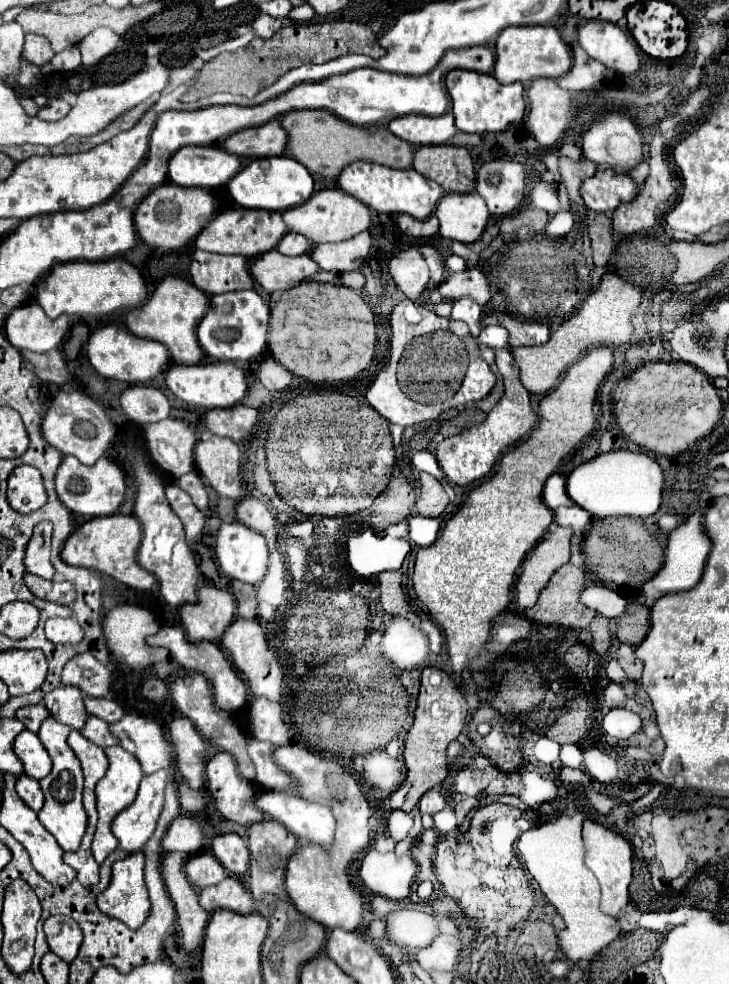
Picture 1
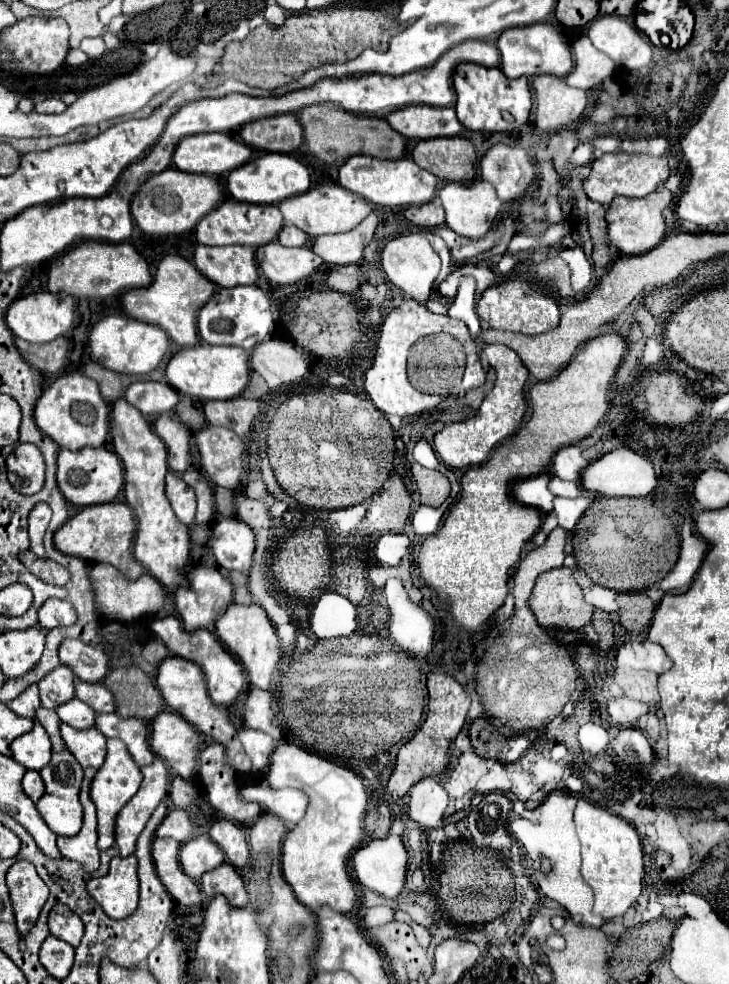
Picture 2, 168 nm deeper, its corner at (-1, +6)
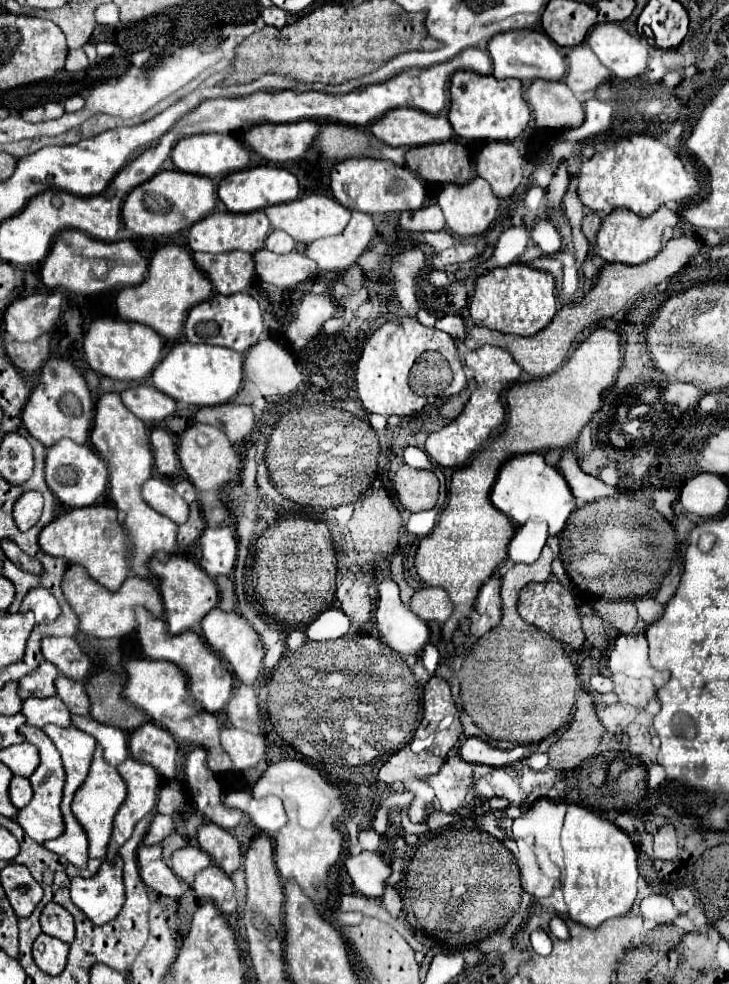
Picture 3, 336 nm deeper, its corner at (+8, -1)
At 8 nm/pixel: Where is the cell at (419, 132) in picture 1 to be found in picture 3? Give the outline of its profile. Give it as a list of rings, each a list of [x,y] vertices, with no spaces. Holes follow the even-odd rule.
[[[411,107],[387,111],[369,127],[369,131],[381,143],[391,147],[419,147],[427,143],[449,141],[453,137],[453,127],[445,113],[429,115]]]

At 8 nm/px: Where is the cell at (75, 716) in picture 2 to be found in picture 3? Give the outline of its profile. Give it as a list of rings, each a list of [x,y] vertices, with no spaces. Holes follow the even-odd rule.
[[[57,695],[25,699],[21,713],[27,717],[27,725],[33,725],[33,727],[45,727],[49,723],[59,727],[71,725],[71,713]]]

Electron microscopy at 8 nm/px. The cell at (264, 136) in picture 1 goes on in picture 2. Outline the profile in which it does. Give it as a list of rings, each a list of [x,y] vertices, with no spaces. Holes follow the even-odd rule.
[[[294,114],[270,116],[242,126],[240,138],[246,146],[256,150],[290,154],[302,144],[302,126]]]

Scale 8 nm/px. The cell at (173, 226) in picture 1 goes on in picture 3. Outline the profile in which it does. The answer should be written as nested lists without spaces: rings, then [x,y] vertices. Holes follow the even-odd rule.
[[[159,171],[153,179],[135,187],[121,209],[123,223],[139,237],[173,235],[181,229],[189,229],[193,223],[207,217],[217,203],[217,193],[209,177],[183,173],[183,171]]]

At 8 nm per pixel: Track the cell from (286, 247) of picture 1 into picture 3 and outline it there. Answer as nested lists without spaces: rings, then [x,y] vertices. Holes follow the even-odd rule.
[[[271,231],[269,237],[267,237],[267,245],[265,245],[269,251],[277,251],[277,253],[289,253],[295,249],[295,241],[291,235],[287,235],[285,231]]]

